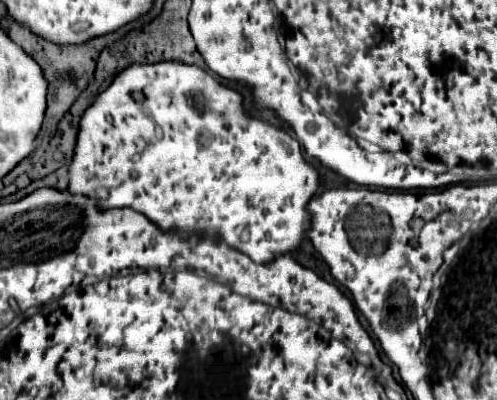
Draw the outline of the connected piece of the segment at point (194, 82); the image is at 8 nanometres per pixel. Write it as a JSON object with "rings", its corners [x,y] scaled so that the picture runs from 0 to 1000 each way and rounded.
{"rings":[[[326,153],[326,158],[306,158],[306,163],[262,163],[254,168],[229,203],[225,213],[201,233],[201,243],[181,263],[161,303],[161,328],[157,328],[157,358],[149,373],[149,403],[141,413],[141,463],[145,483],[169,483],[169,488],[189,488],[193,473],[217,473],[217,498],[205,508],[205,523],[225,523],[225,518],[266,518],[270,528],[290,533],[298,548],[306,548],[318,568],[342,573],[354,568],[362,578],[374,578],[378,588],[419,588],[427,578],[443,578],[443,593],[471,623],[495,633],[507,653],[515,658],[535,658],[559,633],[584,633],[592,628],[624,553],[616,533],[616,508],[644,478],[644,453],[640,433],[628,413],[620,413],[604,383],[600,353],[592,353],[579,328],[551,318],[543,308],[503,298],[487,278],[487,243],[463,223],[443,213],[423,183],[410,173],[398,173],[390,163],[370,163],[358,153]]]}

